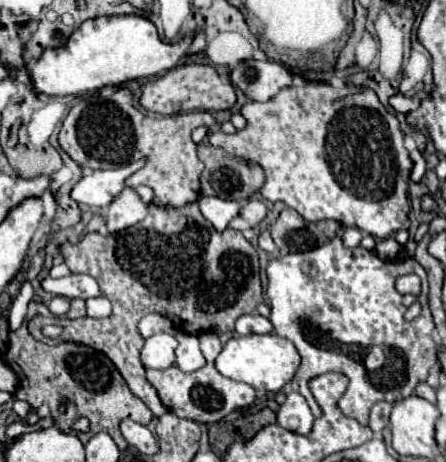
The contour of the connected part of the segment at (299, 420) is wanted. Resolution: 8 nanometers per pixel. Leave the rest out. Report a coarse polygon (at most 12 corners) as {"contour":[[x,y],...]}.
{"contour":[[289,392],[277,412],[285,430],[309,434],[313,414],[299,392]]}

